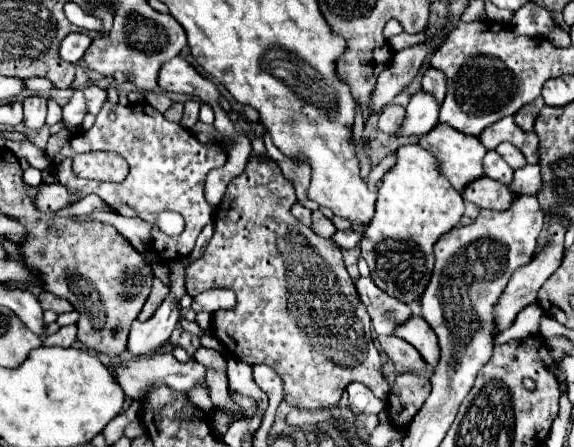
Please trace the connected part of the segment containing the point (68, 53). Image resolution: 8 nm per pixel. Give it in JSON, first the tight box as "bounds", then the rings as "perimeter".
{"bounds":[61,32,91,62],"perimeter":[[[73,32],[73,34],[67,34],[61,42],[61,58],[65,62],[79,62],[85,54],[85,50],[89,48],[91,44],[91,38],[87,34],[79,34],[79,32]]]}

